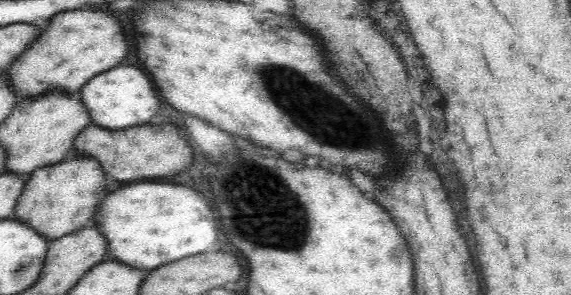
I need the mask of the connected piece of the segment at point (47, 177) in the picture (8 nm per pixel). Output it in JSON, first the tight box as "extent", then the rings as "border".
{"extent":[16,153,107,241],"border":[[[75,153],[70,161],[60,160],[37,167],[26,179],[24,191],[16,205],[16,217],[32,224],[48,241],[86,227],[107,195],[104,168],[100,161],[86,154]]]}

